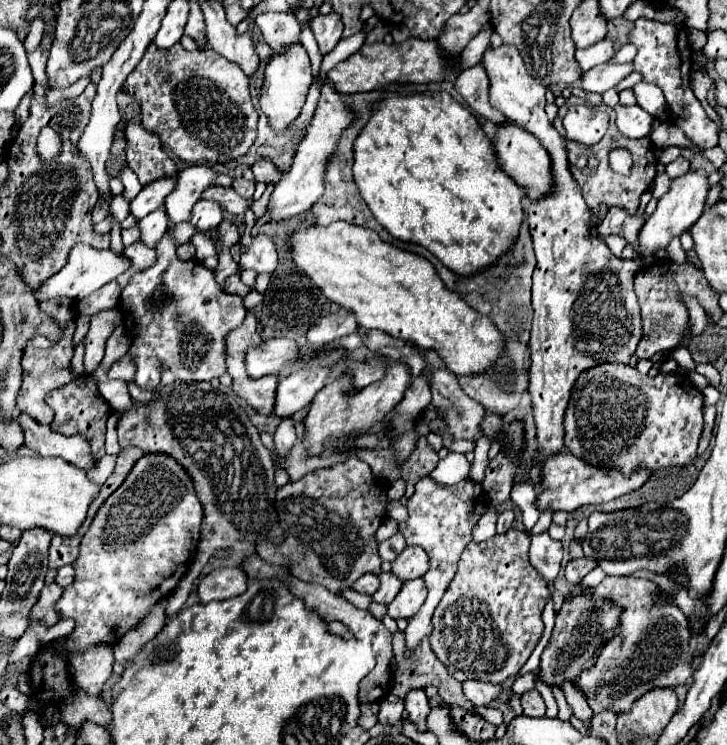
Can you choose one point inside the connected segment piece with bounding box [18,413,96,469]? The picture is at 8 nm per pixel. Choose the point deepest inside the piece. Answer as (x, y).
(40, 438)

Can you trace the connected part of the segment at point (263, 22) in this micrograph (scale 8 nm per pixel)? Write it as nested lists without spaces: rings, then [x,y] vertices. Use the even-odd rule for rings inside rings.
[[[260,13],[256,19],[256,25],[260,27],[264,41],[274,51],[286,51],[286,47],[294,41],[300,41],[300,25],[294,13]]]

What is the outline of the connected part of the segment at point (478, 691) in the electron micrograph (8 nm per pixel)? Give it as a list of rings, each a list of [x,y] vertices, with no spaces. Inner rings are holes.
[[[466,679],[462,681],[462,689],[464,695],[474,703],[474,705],[488,705],[492,699],[498,697],[500,687],[492,685],[492,683],[484,683],[484,681],[476,681],[476,679]]]

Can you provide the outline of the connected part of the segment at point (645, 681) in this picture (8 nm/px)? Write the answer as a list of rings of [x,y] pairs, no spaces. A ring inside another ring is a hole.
[[[604,577],[600,585],[590,589],[590,595],[592,599],[612,601],[622,609],[618,635],[600,647],[596,663],[574,679],[574,685],[584,693],[594,715],[602,711],[626,713],[646,691],[686,685],[694,677],[702,655],[692,655],[690,621],[678,605],[672,605],[662,595],[654,581],[640,577]]]

